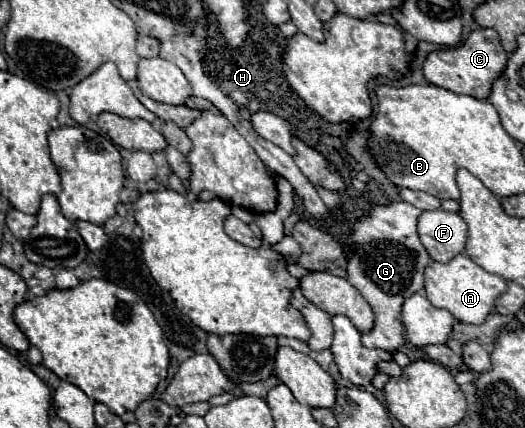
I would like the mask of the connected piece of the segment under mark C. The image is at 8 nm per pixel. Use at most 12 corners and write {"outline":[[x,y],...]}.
{"outline":[[495,29],[429,53],[431,85],[487,99],[507,53]]}

